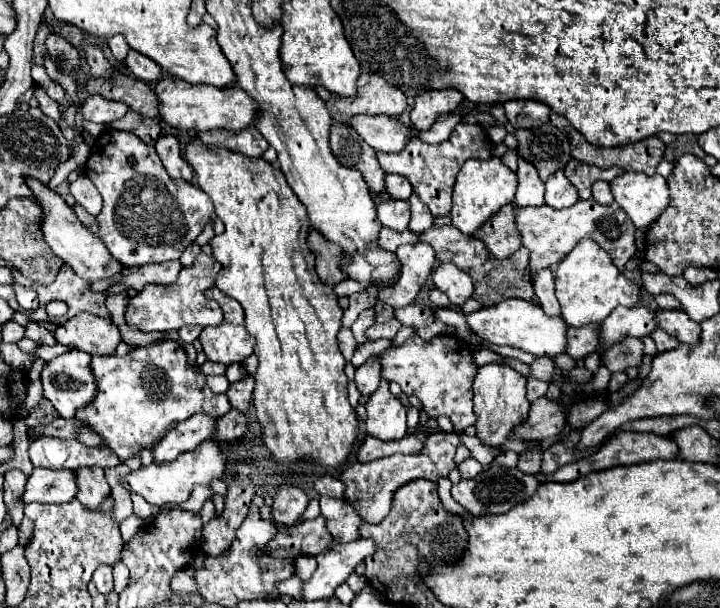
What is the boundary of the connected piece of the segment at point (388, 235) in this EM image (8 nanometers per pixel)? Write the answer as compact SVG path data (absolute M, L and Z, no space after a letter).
M382 227L382 231L380 231L380 247L382 249L396 251L398 245L402 245L402 243L420 243L420 241L418 241L418 235L408 231L408 229L404 233L396 233L392 229L384 229Z

